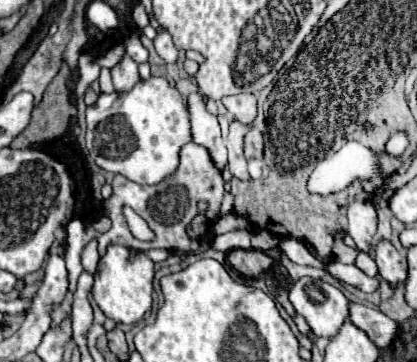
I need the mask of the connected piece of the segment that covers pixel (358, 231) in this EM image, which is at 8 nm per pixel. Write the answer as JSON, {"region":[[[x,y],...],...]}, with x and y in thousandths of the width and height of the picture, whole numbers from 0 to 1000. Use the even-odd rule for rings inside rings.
{"region":[[[849,555],[835,566],[830,644],[854,666],[863,693],[882,693],[902,644],[902,577],[892,555]]]}

